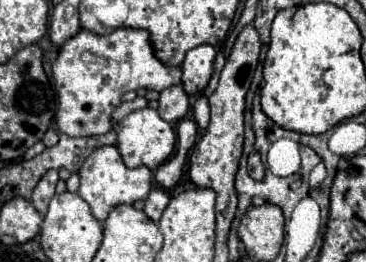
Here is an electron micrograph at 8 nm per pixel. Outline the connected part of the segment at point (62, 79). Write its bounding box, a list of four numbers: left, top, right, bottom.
[53,27,181,137]

